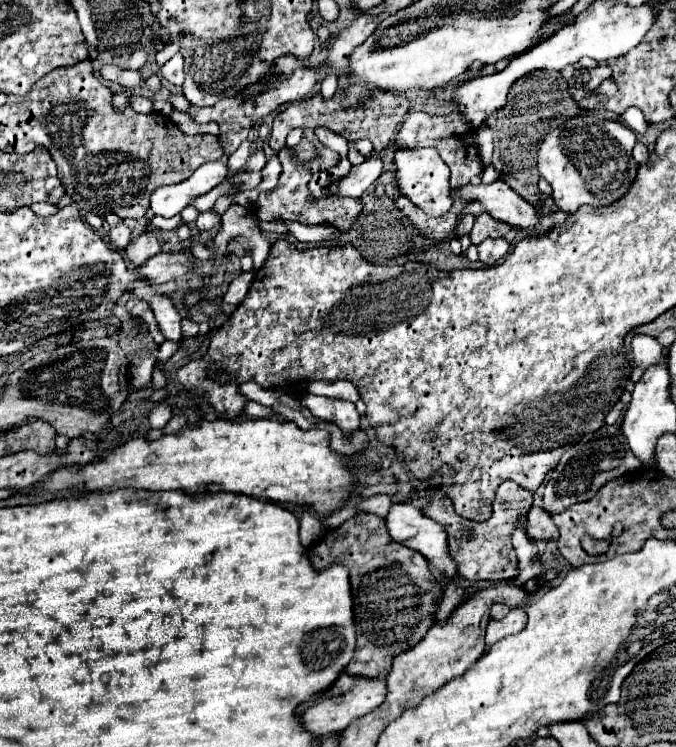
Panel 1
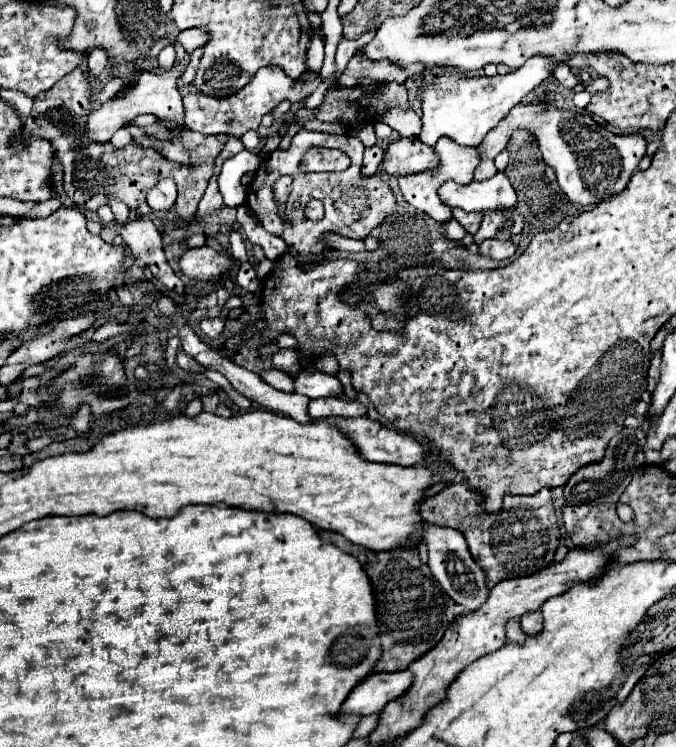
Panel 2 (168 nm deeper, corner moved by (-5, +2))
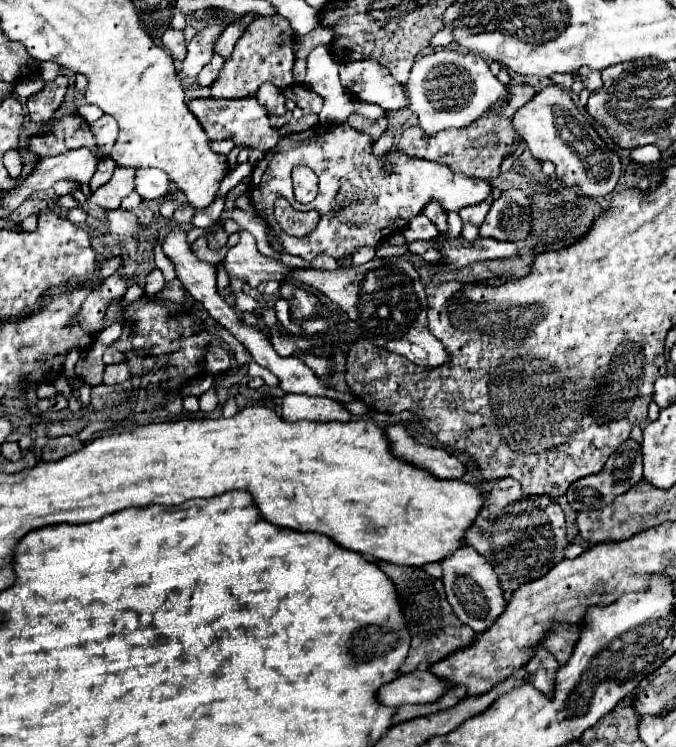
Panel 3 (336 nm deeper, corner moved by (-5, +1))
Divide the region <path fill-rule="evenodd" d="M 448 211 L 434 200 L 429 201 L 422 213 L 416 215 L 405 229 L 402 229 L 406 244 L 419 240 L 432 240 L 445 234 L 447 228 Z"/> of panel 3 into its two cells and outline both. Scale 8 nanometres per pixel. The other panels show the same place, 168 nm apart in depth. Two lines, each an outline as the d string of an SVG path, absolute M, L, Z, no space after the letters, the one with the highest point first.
M434 200L429 201L428 205L422 210L422 215L427 216L428 219L431 219L433 223L435 223L436 228L439 231L439 234L445 234L447 228L447 218L448 211L446 209L442 209L441 205Z
M422 213L416 215L416 217L407 224L407 227L402 229L402 233L406 244L413 243L413 241L417 241L417 239L432 240L441 235L435 223L433 223L431 219L428 219L427 216L422 215Z

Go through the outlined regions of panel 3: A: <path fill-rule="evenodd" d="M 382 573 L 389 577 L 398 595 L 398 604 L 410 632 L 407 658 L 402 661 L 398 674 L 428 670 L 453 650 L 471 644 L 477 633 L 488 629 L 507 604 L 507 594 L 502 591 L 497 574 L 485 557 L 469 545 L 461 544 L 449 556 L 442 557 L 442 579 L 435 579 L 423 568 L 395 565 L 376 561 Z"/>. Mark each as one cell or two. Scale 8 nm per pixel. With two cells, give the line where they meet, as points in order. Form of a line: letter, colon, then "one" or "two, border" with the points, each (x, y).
A: two, border (442, 579), (446, 600), (453, 612), (475, 634)

